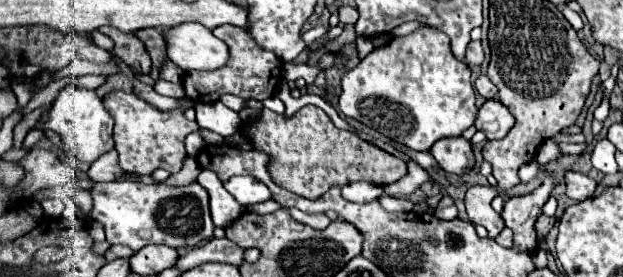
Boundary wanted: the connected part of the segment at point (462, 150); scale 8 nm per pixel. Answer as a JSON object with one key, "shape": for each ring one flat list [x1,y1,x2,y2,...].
{"shape":[[456,136,456,138,442,138,438,142,432,144,430,148,432,156,436,158,436,162,446,170,446,172,454,172,454,174,462,174,468,168,474,166,474,154,472,154,472,146,466,138]]}

